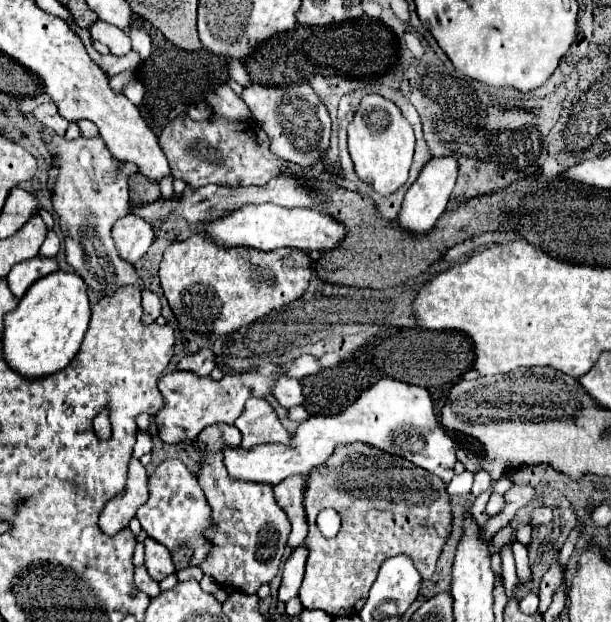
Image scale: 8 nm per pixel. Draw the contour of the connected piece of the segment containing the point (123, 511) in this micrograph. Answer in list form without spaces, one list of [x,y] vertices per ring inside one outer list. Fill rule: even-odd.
[[[132,457],[128,465],[126,487],[120,495],[116,495],[116,499],[110,499],[106,503],[104,511],[100,513],[98,527],[106,535],[116,535],[124,527],[128,527],[130,519],[136,515],[138,507],[146,503],[146,499],[148,499],[148,475],[144,465],[136,457]]]

